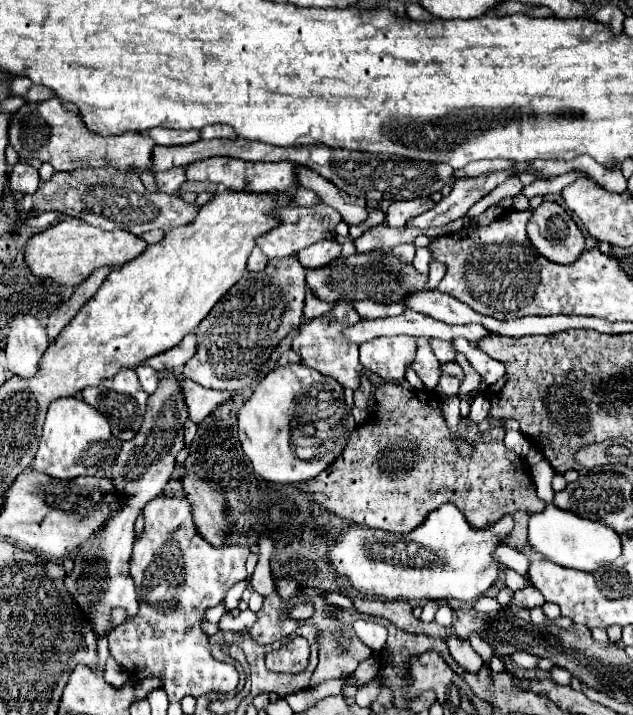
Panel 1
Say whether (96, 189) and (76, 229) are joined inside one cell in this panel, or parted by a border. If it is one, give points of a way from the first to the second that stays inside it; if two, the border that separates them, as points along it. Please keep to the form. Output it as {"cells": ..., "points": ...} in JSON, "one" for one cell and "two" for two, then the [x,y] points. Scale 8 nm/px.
{"cells":"two","points":[[66,217],[80,218],[80,220],[84,220],[84,222],[88,222],[88,224],[97,226],[102,230],[124,229],[126,232],[141,236]]}

